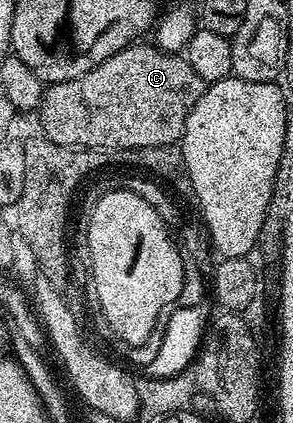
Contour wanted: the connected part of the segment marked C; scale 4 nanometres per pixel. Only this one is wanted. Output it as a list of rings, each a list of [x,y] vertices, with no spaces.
[[[134,44],[115,52],[91,72],[83,72],[83,76],[46,85],[39,107],[42,131],[55,144],[78,150],[176,146],[187,116],[206,85],[180,53],[164,52],[153,44]]]

